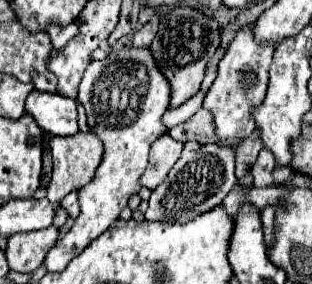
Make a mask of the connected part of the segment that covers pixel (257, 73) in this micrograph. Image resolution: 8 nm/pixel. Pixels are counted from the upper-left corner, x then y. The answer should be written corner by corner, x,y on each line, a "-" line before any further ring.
253,23
241,27
227,47
225,57
219,63
217,79
213,81
211,89
207,91
207,97
203,101
203,107
209,109
215,117
217,135
221,137
221,145
237,145
241,139
245,139
253,129
253,107
261,103
267,91
267,77
269,77
269,65
275,47
271,43
257,43
253,37

